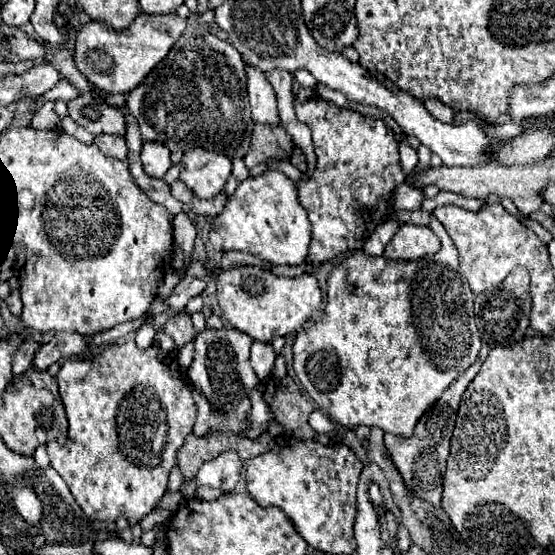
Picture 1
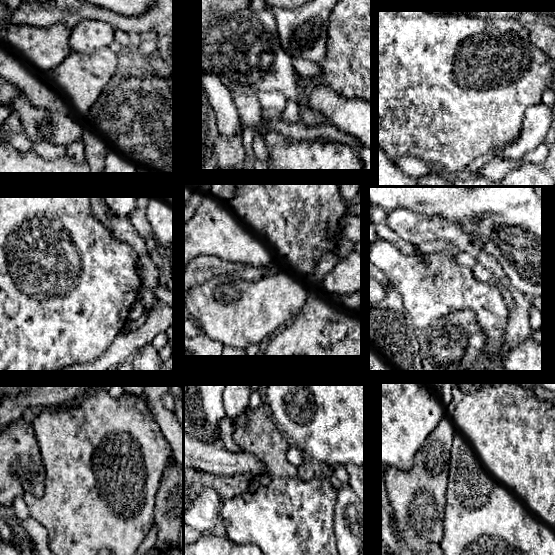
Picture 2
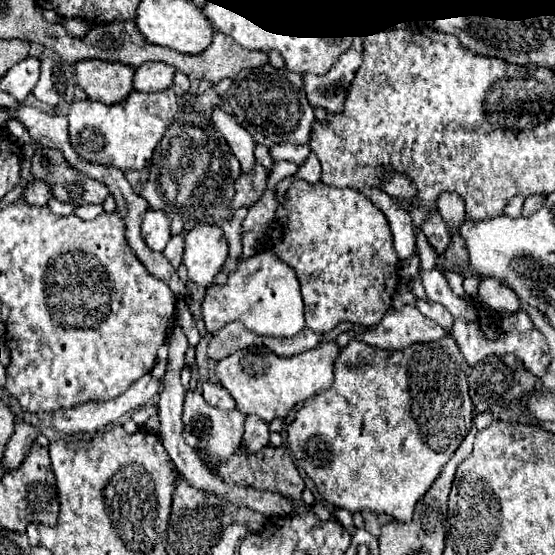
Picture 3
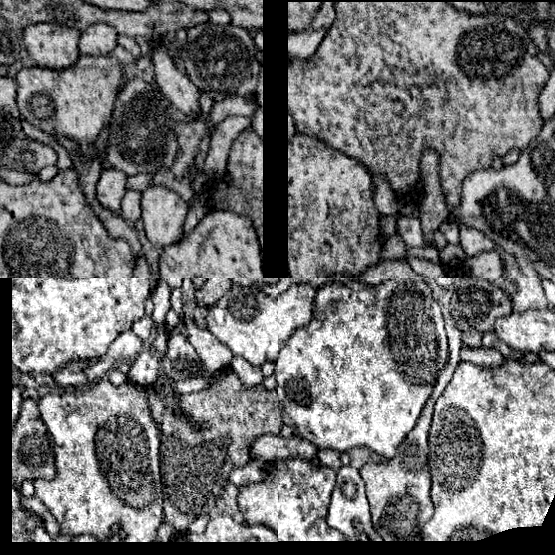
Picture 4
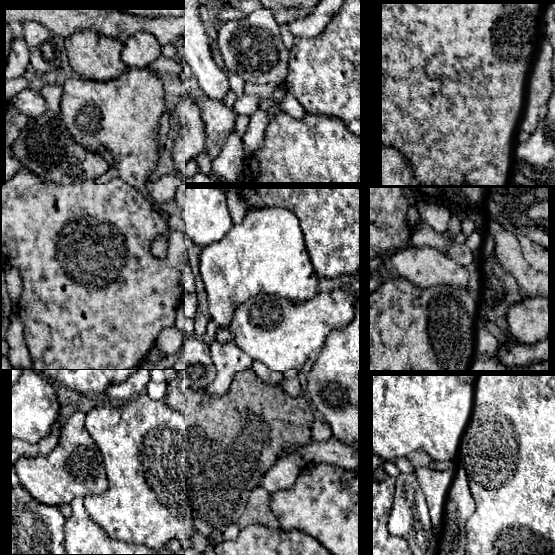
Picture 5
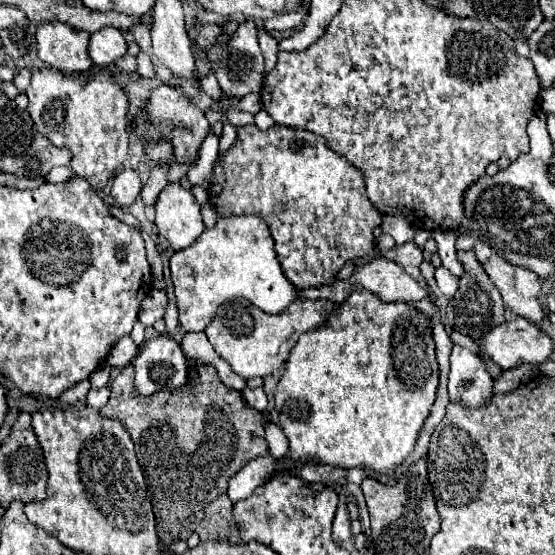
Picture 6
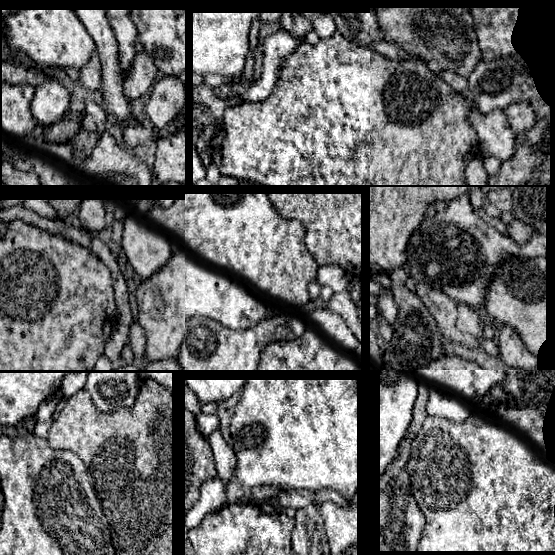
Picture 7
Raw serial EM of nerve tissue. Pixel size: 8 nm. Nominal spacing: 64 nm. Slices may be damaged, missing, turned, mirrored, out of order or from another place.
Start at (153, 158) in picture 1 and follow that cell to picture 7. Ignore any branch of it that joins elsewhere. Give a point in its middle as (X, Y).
(92, 213)

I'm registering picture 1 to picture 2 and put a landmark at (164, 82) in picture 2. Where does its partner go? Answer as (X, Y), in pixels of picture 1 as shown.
(227, 50)

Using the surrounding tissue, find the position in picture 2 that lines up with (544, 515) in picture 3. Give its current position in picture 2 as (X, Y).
(527, 482)

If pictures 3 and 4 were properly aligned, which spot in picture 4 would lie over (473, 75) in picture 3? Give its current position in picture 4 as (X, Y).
(445, 24)

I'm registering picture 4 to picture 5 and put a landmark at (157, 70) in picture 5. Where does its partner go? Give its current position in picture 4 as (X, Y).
(109, 64)

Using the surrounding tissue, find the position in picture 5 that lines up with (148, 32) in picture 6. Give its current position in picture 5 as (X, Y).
(179, 37)

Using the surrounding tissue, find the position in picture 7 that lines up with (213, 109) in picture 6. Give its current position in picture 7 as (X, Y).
(157, 165)

